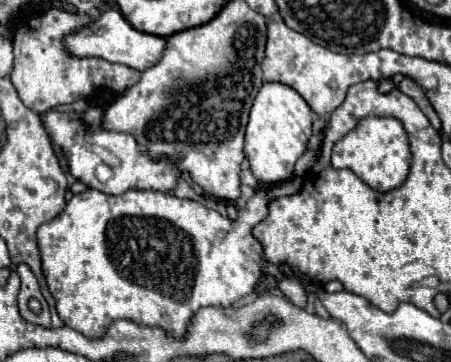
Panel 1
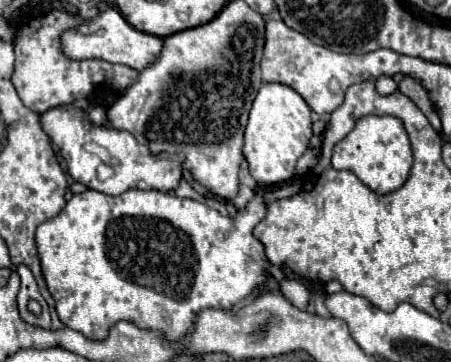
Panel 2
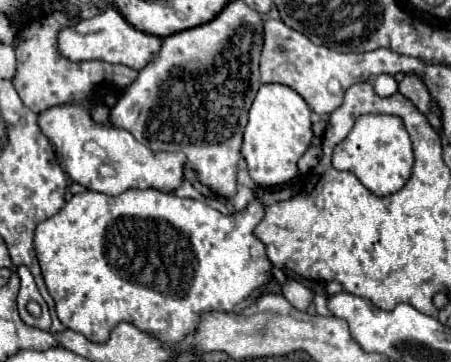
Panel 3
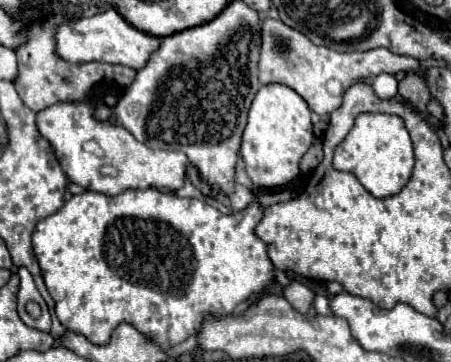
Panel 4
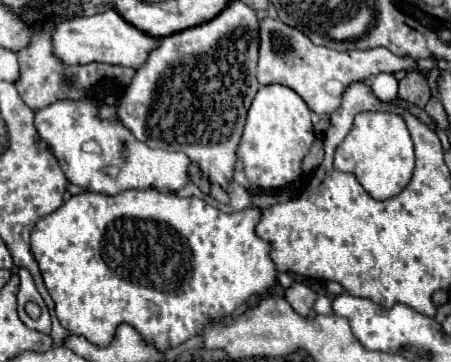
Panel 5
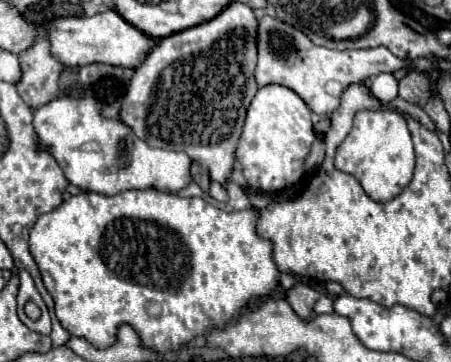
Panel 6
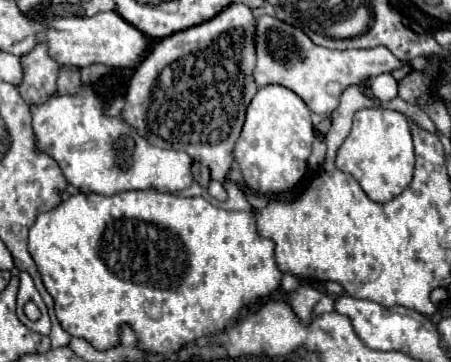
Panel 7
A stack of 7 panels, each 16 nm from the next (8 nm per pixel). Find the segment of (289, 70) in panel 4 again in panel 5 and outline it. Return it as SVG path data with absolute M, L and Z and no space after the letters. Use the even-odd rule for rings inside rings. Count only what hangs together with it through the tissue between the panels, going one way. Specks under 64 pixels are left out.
M264 16L260 20L260 50L258 50L258 68L256 68L258 84L262 86L282 84L292 88L308 104L308 108L320 116L332 114L340 106L340 98L350 84L364 82L382 72L394 74L398 70L416 70L416 62L412 58L400 58L382 46L370 50L348 50L348 52L314 46L310 38L304 36L300 30L286 26L276 18ZM274 40L276 46L284 44L284 50L274 48L272 46Z

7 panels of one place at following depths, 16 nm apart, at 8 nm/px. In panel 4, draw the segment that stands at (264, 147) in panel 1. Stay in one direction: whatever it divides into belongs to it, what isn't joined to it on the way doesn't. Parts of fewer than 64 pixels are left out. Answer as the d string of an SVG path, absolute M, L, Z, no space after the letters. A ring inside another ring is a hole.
M266 84L254 96L248 110L248 122L244 128L238 156L246 164L246 174L256 188L272 190L286 186L300 176L300 160L308 152L314 140L312 112L302 96L282 84Z

